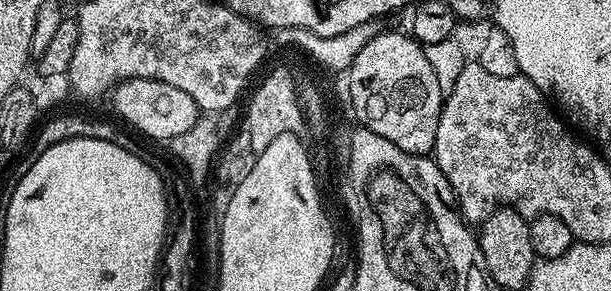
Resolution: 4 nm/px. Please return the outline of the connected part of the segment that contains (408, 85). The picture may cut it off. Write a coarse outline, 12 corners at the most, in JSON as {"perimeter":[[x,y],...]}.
{"perimeter":[[380,31],[353,58],[358,123],[435,151],[445,93],[424,45]]}

